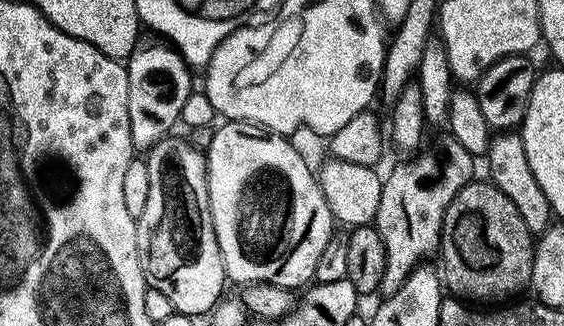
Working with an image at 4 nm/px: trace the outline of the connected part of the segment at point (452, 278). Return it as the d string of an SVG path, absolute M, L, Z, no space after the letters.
M473 180L448 202L442 223L441 256L440 279L451 297L463 302L496 302L529 285L534 236L503 191L491 181Z

